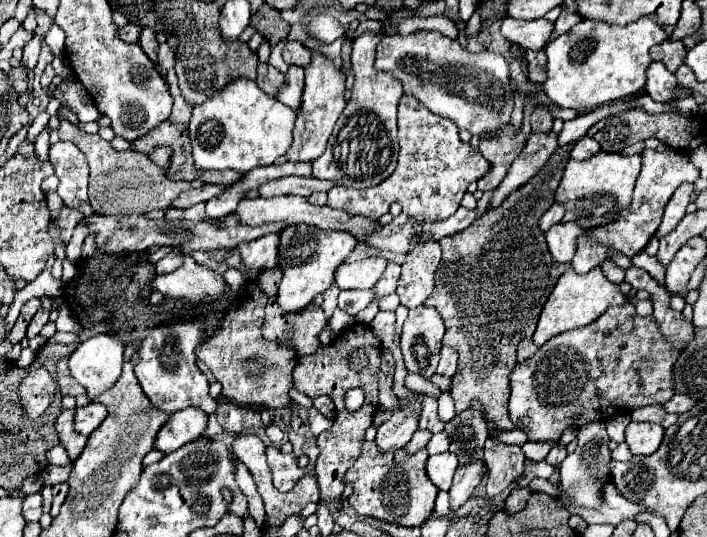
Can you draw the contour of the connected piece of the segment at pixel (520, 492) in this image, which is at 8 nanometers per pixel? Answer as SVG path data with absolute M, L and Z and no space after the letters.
M520 487L520 489L512 489L510 495L508 495L508 499L506 499L504 511L506 511L508 515L514 515L514 513L522 511L522 509L526 507L528 497L530 497L530 491L526 491L524 487Z

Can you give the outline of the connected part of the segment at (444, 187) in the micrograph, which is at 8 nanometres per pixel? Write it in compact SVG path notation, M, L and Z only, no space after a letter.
M404 93L400 99L398 127L400 159L396 171L386 181L376 185L376 189L358 191L334 187L328 191L330 207L352 215L366 215L368 219L380 219L382 213L388 213L392 201L400 201L402 211L406 211L418 223L442 221L456 213L468 185L482 179L490 169L490 163L480 155L478 149L462 143L456 123L434 115L408 93Z

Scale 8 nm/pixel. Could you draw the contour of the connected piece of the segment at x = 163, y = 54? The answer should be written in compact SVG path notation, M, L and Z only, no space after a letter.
M162 43L158 49L158 63L164 69L172 69L174 67L174 51L168 47L168 43Z

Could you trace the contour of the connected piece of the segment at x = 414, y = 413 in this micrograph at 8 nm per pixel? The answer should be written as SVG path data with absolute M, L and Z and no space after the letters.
M398 399L398 409L390 415L386 423L378 427L376 443L382 449L406 445L414 431L418 429L418 419L422 413L422 403L418 399Z

